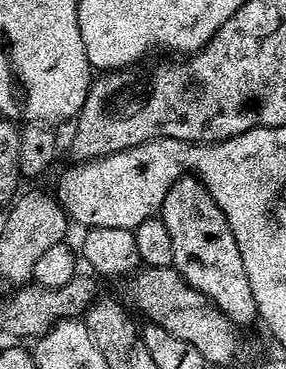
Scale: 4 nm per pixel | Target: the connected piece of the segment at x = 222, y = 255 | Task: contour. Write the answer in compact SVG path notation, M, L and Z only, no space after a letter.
M197 176L177 178L168 188L168 196L164 196L164 204L160 211L164 220L164 228L168 228L168 236L172 236L172 252L174 253L174 269L192 288L199 290L216 308L220 308L230 317L235 327L243 328L250 321L258 318L256 296L252 296L252 284L248 284L248 272L244 272L244 260L240 260L240 248L236 248L236 236L232 236L232 228L228 228L228 220L224 212L212 200L206 191L205 184Z

